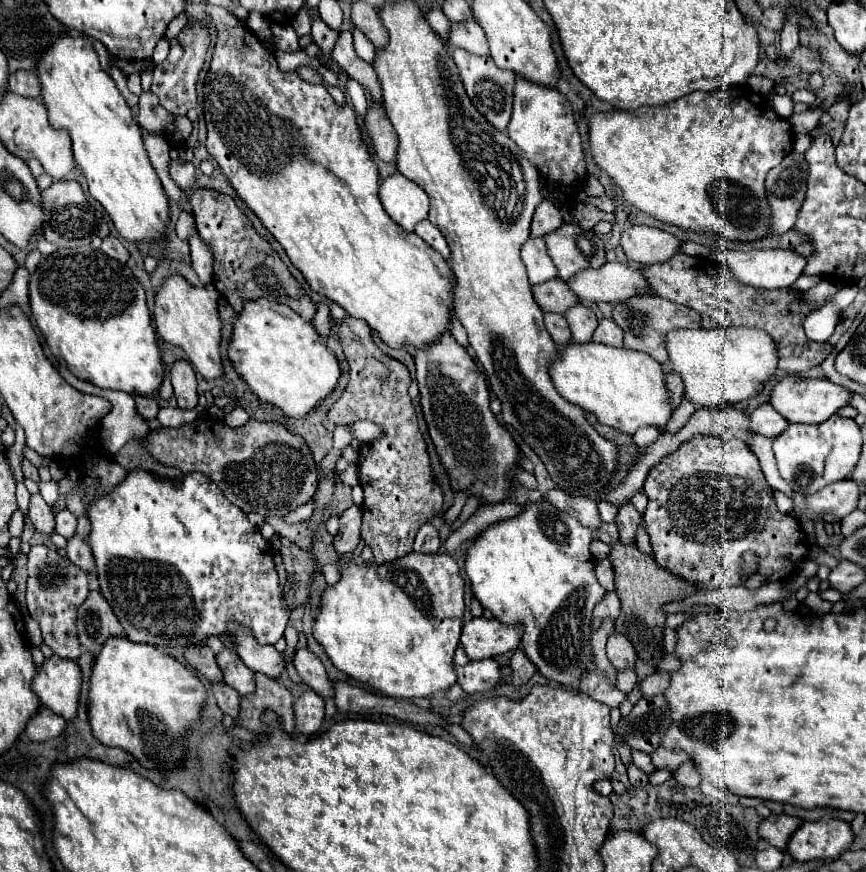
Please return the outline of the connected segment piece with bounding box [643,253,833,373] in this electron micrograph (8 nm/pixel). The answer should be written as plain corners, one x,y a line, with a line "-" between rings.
685,253
675,255
671,261
665,261
663,265
649,265
643,269
643,273
655,295
699,311
703,329
745,325
767,329
767,333
773,333
779,345
779,369
783,371
807,371
811,367
821,365
833,351
833,345
829,341
815,343
807,339
803,331
803,319
819,307
813,301
809,301
807,295
801,295
793,287
763,289
743,285
739,279
735,279
735,275
729,273
729,269
721,261
709,261
707,257
691,257

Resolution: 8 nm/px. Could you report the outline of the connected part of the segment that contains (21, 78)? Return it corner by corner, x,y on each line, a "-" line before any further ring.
17,71
9,77
9,91
23,95
23,97
39,99
41,97
39,77
35,73
29,73
29,71

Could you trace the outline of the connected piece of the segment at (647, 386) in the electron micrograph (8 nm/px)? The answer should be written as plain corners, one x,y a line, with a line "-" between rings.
591,341
591,343
571,343
559,355
561,357
555,363
551,363
551,379
553,379
555,389
567,401
579,405
583,411
593,413
599,419
599,423
619,429
627,435
633,435
639,427
663,429
667,425
667,421
671,419
673,405
671,405
671,397
669,397
669,391
665,385
663,367
655,359
651,359
647,353
607,347
603,343

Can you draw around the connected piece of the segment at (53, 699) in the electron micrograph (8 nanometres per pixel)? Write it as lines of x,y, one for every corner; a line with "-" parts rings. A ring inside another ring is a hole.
51,657
39,667
31,687
45,707
69,721
77,717
81,679
83,675
75,661

